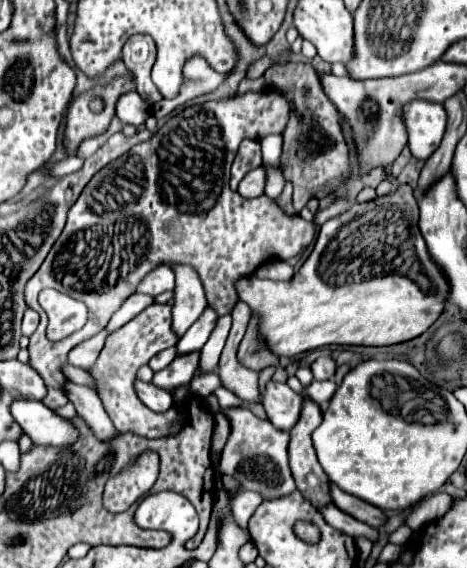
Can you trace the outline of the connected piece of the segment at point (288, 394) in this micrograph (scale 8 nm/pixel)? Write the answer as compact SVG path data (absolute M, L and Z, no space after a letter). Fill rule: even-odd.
M269 381L263 393L263 407L269 421L283 431L289 431L301 415L303 397L295 393L287 383Z

